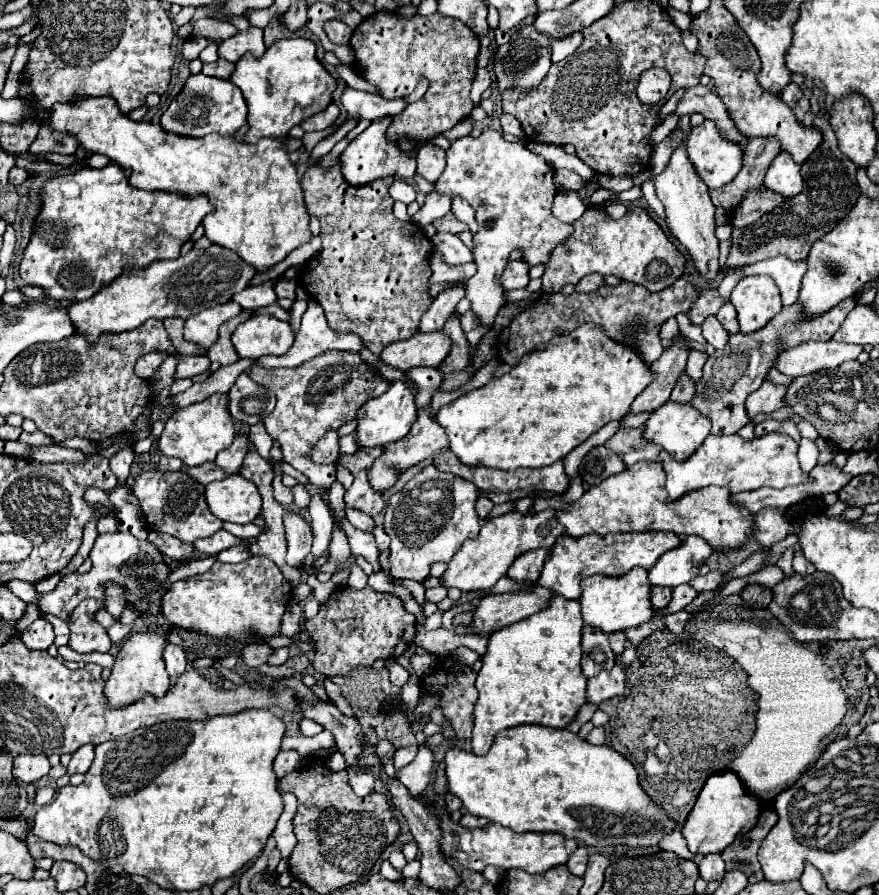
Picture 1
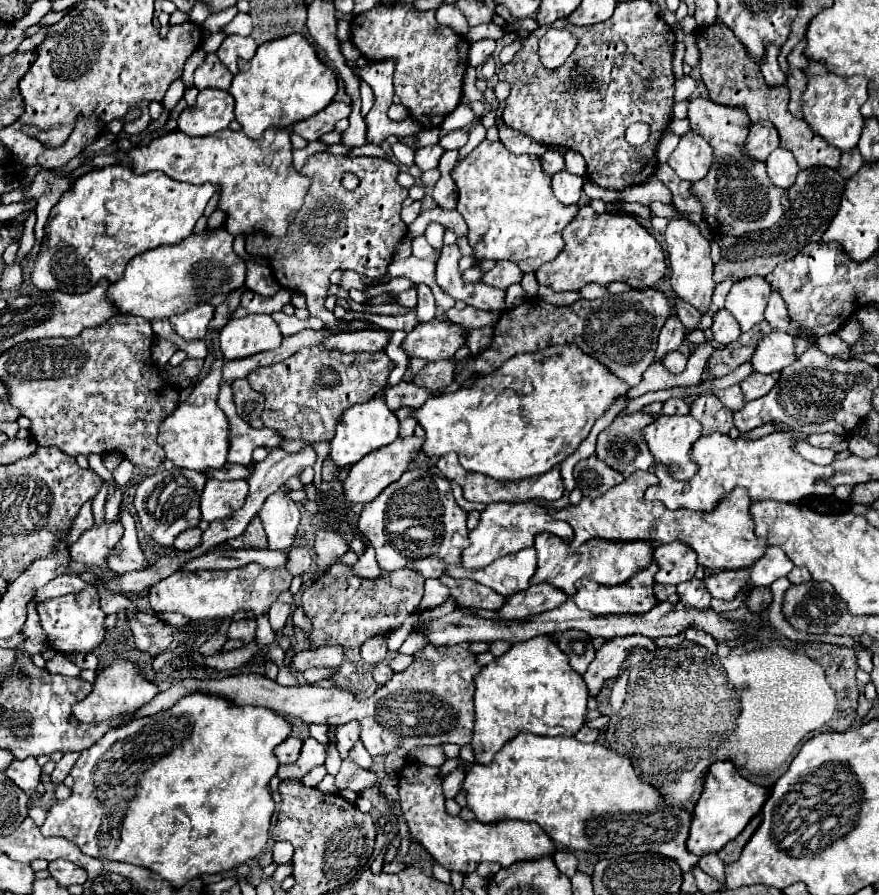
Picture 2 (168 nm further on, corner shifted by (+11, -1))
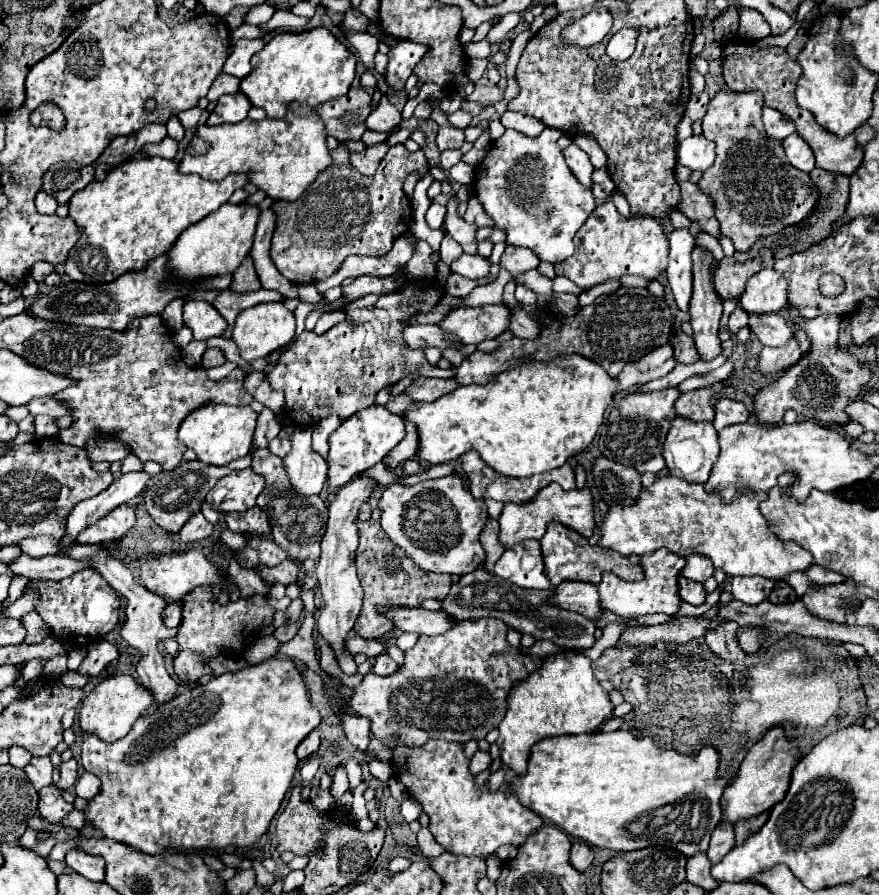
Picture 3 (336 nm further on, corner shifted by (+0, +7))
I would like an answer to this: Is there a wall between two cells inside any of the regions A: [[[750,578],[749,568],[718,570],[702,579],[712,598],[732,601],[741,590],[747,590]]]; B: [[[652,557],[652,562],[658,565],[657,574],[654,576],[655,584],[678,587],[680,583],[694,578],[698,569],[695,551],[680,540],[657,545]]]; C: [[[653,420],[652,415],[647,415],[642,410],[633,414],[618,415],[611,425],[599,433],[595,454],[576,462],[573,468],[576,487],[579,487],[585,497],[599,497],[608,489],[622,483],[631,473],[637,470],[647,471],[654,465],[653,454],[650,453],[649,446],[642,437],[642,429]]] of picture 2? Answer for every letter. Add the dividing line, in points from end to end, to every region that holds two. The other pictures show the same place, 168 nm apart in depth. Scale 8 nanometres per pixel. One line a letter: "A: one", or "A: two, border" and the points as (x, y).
A: one
B: one
C: two, border (593, 454), (604, 460), (612, 468), (615, 468), (624, 477)

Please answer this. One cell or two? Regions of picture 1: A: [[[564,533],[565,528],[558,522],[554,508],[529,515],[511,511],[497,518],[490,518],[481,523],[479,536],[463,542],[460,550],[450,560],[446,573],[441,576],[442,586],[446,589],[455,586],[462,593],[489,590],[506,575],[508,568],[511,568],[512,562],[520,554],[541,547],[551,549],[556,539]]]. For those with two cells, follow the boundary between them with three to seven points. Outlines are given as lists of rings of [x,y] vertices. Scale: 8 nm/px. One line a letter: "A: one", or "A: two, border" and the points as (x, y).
A: one

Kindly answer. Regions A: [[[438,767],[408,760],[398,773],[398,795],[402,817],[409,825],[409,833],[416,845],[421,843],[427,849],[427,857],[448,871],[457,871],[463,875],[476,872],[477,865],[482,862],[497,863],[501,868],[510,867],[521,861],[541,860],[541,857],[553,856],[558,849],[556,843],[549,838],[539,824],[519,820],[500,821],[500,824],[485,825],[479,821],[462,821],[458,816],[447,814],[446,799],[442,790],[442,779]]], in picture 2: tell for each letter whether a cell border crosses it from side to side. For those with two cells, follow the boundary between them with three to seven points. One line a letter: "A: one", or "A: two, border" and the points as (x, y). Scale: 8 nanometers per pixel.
A: one

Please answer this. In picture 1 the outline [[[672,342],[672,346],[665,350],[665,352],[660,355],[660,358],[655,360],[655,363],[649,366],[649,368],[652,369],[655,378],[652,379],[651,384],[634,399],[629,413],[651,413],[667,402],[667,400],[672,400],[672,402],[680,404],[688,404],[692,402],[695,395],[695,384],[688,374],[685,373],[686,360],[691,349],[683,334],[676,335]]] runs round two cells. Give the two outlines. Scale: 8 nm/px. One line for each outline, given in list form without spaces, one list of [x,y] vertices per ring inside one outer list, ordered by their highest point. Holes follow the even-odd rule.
[[[683,334],[676,335],[673,344],[655,360],[652,369],[655,378],[632,402],[629,413],[651,413],[670,399],[672,389],[676,386],[679,376],[686,370],[690,347]]]
[[[683,373],[679,376],[676,386],[672,389],[672,393],[669,400],[676,403],[688,404],[692,402],[695,395],[695,384],[688,374]]]

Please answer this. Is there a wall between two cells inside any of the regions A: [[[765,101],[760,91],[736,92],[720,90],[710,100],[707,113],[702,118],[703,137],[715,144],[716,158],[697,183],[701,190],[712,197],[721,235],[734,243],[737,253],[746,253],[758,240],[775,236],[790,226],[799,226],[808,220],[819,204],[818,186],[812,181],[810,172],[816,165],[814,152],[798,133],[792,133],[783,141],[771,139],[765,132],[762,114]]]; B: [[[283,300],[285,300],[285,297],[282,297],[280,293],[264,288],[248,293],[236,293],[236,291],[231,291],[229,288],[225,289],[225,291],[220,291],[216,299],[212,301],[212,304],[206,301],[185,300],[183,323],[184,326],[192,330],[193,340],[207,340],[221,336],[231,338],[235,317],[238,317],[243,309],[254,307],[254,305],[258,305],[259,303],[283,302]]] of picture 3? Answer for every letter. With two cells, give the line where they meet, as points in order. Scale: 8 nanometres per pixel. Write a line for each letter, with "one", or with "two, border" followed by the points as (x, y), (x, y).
A: two, border (783, 141), (783, 151), (787, 159), (796, 168), (808, 174)
B: two, border (212, 304), (213, 308), (227, 323), (227, 328), (223, 335)

